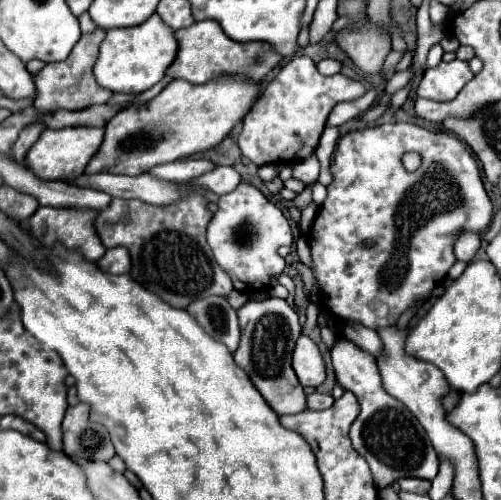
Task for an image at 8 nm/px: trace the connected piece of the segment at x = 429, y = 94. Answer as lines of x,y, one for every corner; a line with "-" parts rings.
459,59
451,63
443,61
423,73
423,79
417,87
417,95
433,101
453,101
455,95
459,95
465,83
469,83
473,77
475,75
469,69
469,63

